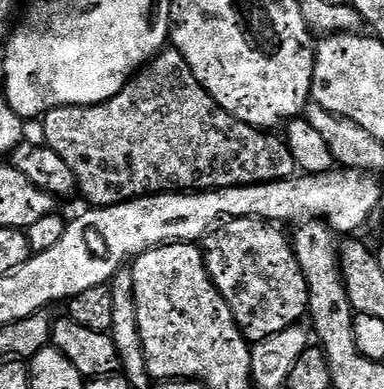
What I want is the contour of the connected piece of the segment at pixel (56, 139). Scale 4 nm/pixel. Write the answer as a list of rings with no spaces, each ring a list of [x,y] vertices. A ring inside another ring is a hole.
[[[166,48],[157,57],[149,59],[136,74],[130,77],[124,88],[120,90],[110,102],[100,102],[94,106],[60,106],[54,110],[48,110],[43,115],[45,122],[44,145],[47,145],[57,153],[71,168],[71,172],[77,181],[77,189],[80,197],[89,201],[88,205],[93,208],[103,206],[118,206],[121,202],[129,202],[132,198],[144,198],[146,194],[167,194],[170,192],[200,192],[202,190],[218,190],[219,188],[231,188],[232,186],[254,186],[260,182],[281,182],[284,178],[292,178],[298,173],[295,160],[289,152],[289,147],[280,137],[272,138],[272,133],[264,129],[241,122],[235,116],[221,109],[209,93],[195,80],[187,60],[175,48]]]

